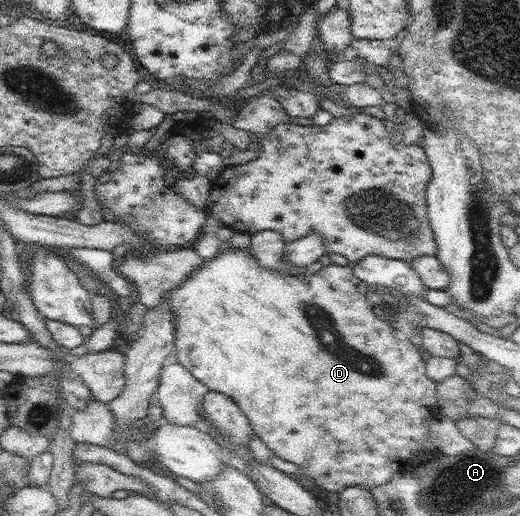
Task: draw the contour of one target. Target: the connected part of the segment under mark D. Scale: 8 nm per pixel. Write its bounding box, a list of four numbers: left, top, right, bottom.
[164,244,438,494]

